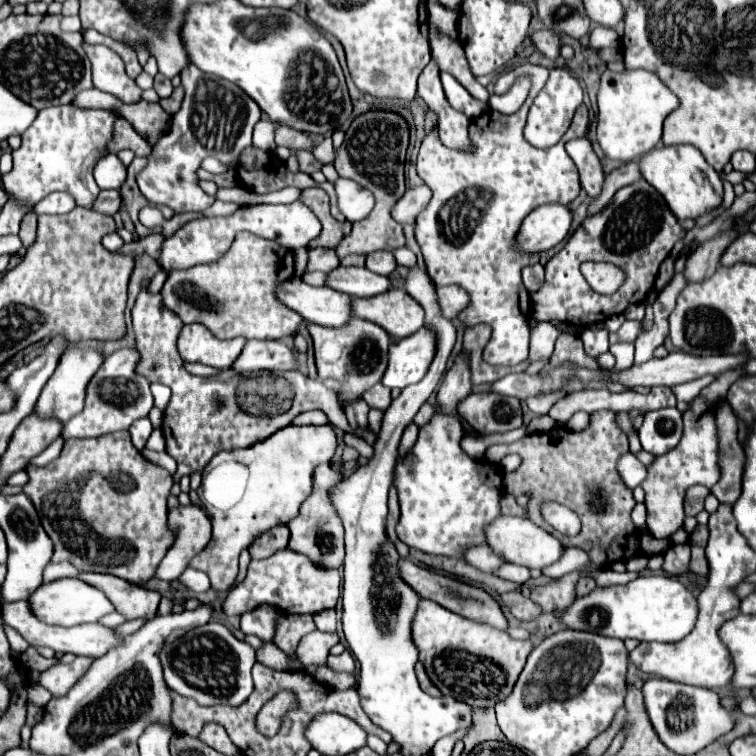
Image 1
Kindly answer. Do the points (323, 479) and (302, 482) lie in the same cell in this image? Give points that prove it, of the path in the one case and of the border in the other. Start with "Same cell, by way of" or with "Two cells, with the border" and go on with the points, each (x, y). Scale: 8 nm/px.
Two cells, with the border (287, 525), (290, 523), (290, 520), (296, 518), (297, 513), (300, 513), (301, 505), (312, 494), (313, 475), (316, 468), (319, 465), (333, 463)

